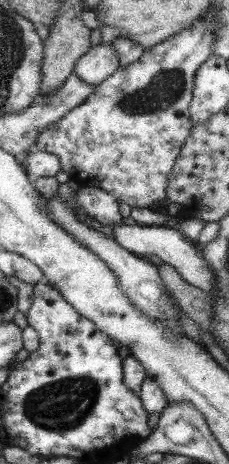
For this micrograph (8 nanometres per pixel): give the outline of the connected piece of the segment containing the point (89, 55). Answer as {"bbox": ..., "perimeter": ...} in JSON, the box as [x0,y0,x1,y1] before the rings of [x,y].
{"bbox":[74,42,119,86],"perimeter":[[[100,42],[90,47],[75,64],[74,73],[77,79],[96,86],[117,70],[119,59],[111,44],[113,43]]]}

